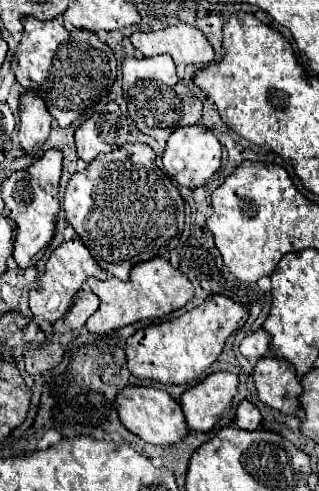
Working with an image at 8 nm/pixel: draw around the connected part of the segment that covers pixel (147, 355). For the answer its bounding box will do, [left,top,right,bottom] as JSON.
[125,294,243,384]

